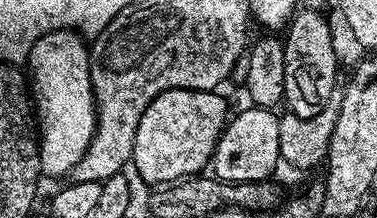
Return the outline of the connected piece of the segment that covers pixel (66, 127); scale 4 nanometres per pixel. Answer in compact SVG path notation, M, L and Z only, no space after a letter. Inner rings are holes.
M56 30L45 34L31 48L27 59L28 77L31 79L31 98L35 103L35 122L39 127L41 144L41 173L53 178L72 175L75 164L83 160L83 152L93 139L97 127L97 105L93 102L93 85L89 79L90 47L82 35L72 30Z

